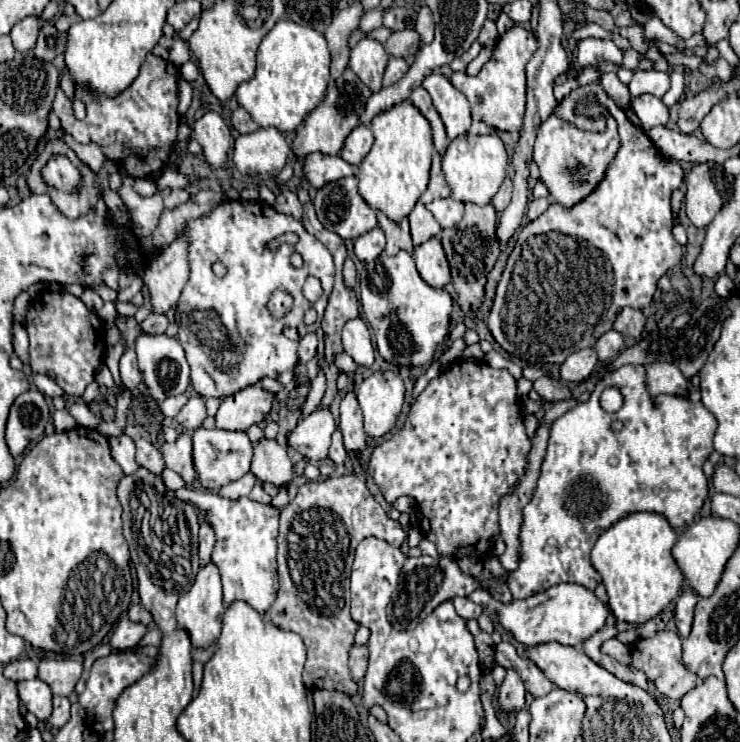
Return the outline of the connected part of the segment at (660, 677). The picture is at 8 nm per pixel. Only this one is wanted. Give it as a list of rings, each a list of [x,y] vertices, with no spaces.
[[[662,630],[654,638],[638,640],[632,646],[632,666],[642,670],[648,676],[648,680],[654,682],[656,690],[662,692],[664,696],[668,696],[670,700],[680,700],[686,692],[690,692],[692,688],[702,684],[702,678],[696,676],[694,672],[690,672],[682,664],[682,642],[680,642],[680,636],[676,632],[670,632],[670,630]]]

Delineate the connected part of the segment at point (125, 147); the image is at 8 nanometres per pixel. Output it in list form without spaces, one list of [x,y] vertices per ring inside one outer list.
[[[148,54],[140,66],[138,78],[118,96],[108,98],[92,90],[90,86],[76,84],[74,96],[84,102],[86,118],[78,120],[72,110],[72,100],[58,88],[52,110],[62,122],[62,130],[72,132],[80,144],[98,144],[106,158],[110,158],[126,176],[144,178],[156,182],[168,166],[168,158],[174,150],[178,130],[178,78],[180,68],[160,56]]]

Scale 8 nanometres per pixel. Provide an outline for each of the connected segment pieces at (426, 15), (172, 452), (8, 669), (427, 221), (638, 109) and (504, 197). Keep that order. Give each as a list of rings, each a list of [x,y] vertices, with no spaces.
[[[426,4],[420,6],[420,12],[416,14],[414,28],[422,36],[424,44],[428,44],[434,38],[434,20],[432,20],[432,12],[430,12],[430,8]]]
[[[182,432],[176,442],[162,442],[160,452],[162,452],[166,466],[172,468],[174,472],[178,472],[186,480],[186,484],[192,484],[196,480],[194,464],[190,460],[190,452],[192,452],[190,432]]]
[[[30,658],[24,660],[12,660],[4,666],[4,676],[18,682],[18,680],[28,680],[28,678],[36,678],[36,662],[32,662]]]
[[[418,202],[414,206],[414,210],[408,214],[408,220],[410,220],[410,232],[412,232],[414,246],[424,244],[426,240],[438,236],[442,230],[442,226],[434,220],[434,216],[430,216],[430,212],[426,212],[426,206],[422,202]]]
[[[642,94],[634,98],[632,110],[640,118],[644,130],[650,130],[654,126],[664,126],[668,122],[668,108],[662,104],[660,98],[652,94]]]
[[[506,178],[504,184],[500,186],[498,194],[496,194],[494,200],[492,200],[492,206],[494,206],[496,214],[502,214],[502,212],[504,212],[504,208],[510,204],[510,196],[512,196],[512,180]]]

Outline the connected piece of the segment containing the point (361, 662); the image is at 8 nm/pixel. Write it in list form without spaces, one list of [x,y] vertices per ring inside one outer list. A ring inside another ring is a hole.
[[[352,646],[350,648],[350,676],[354,682],[362,682],[362,676],[366,674],[366,664],[368,664],[366,646]]]

